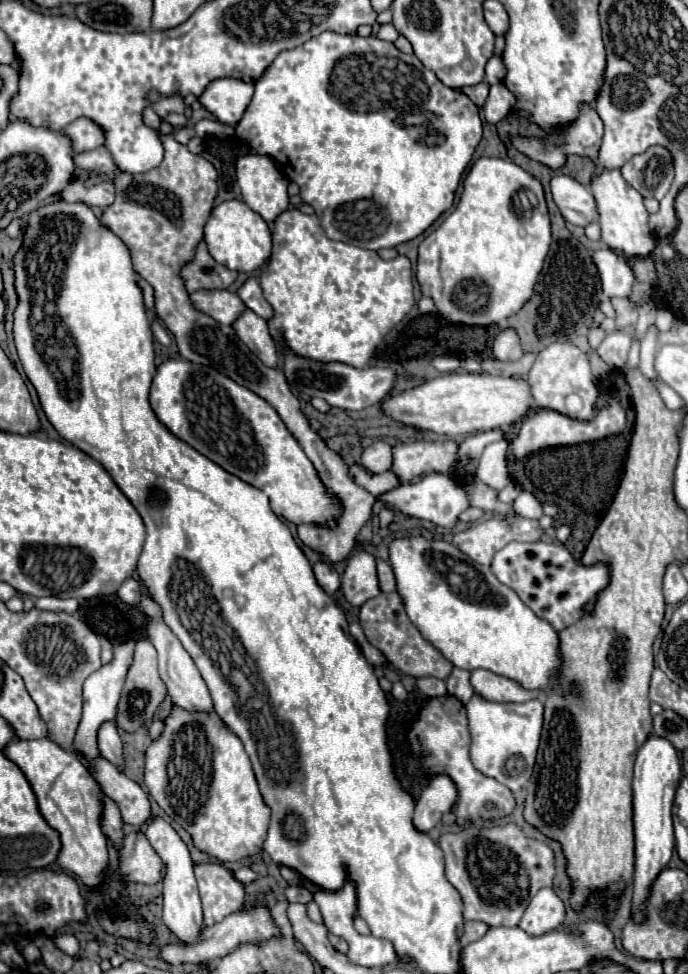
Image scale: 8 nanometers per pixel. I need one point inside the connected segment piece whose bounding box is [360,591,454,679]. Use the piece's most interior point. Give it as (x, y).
(386, 625)

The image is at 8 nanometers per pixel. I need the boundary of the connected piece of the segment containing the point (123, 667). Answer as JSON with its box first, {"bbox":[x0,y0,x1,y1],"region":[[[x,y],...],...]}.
{"bbox":[74,639,134,759],"region":[[[126,639],[124,643],[114,647],[114,657],[110,663],[102,665],[98,671],[94,671],[86,681],[84,681],[84,711],[82,711],[82,721],[76,731],[74,739],[74,749],[86,755],[88,759],[94,759],[100,755],[98,745],[96,745],[96,729],[100,727],[100,721],[114,721],[116,717],[116,705],[126,681],[126,673],[132,665],[132,651],[134,651],[134,641]]]}

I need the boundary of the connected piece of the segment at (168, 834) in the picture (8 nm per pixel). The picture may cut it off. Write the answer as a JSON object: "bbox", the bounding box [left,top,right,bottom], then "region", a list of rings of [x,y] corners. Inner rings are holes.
{"bbox":[146,817,202,941],"region":[[[154,817],[148,823],[146,837],[164,863],[164,879],[162,879],[162,885],[164,885],[164,891],[162,891],[164,923],[182,941],[196,941],[196,937],[200,937],[200,933],[202,933],[202,905],[200,905],[200,897],[198,897],[198,887],[196,887],[196,879],[194,879],[194,869],[192,869],[194,863],[192,863],[190,851],[184,845],[184,841],[180,839],[180,835],[174,831],[174,827],[160,817]]]}

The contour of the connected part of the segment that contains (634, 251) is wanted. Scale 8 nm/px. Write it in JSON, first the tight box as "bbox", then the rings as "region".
{"bbox":[590,167,654,257],"region":[[[620,167],[602,169],[600,175],[592,177],[590,191],[598,203],[598,223],[602,227],[602,241],[616,253],[626,257],[648,257],[654,249],[654,239],[648,229],[648,211],[642,203],[642,195],[624,181]]]}

